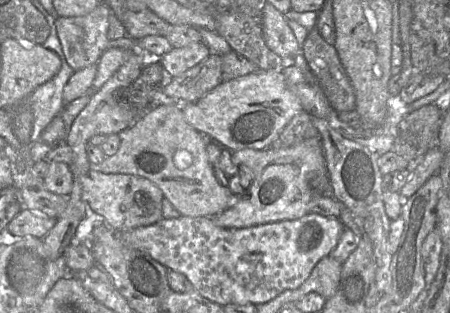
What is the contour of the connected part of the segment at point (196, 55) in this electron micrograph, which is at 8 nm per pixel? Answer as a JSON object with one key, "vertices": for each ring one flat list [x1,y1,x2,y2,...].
{"vertices":[[199,42,181,48,172,48,160,57,160,62,167,72,167,78,177,77,205,60,210,54,209,48,203,42]]}

